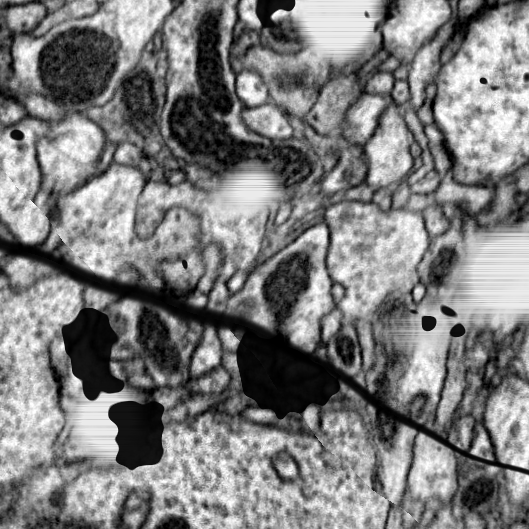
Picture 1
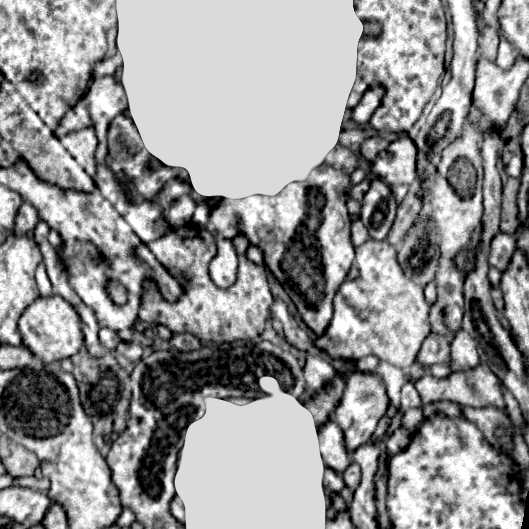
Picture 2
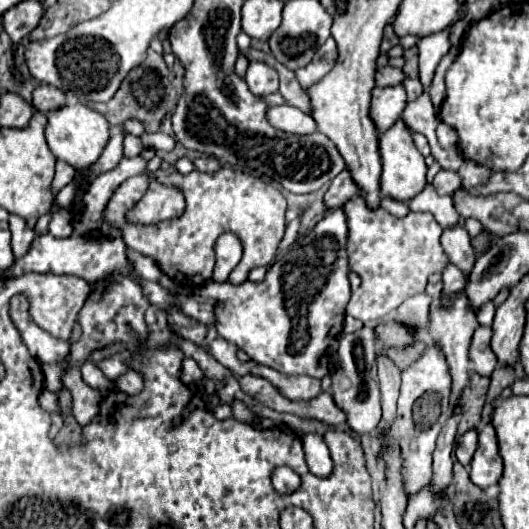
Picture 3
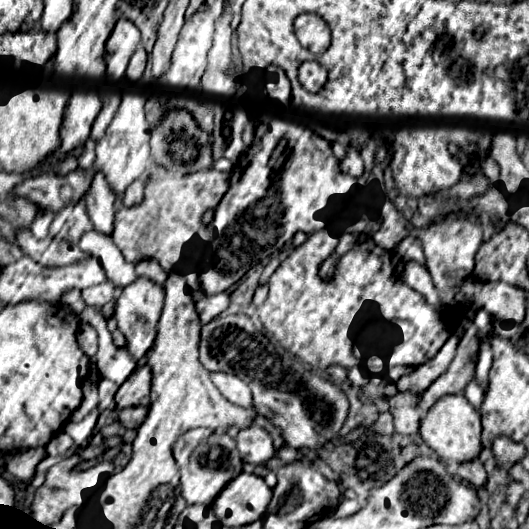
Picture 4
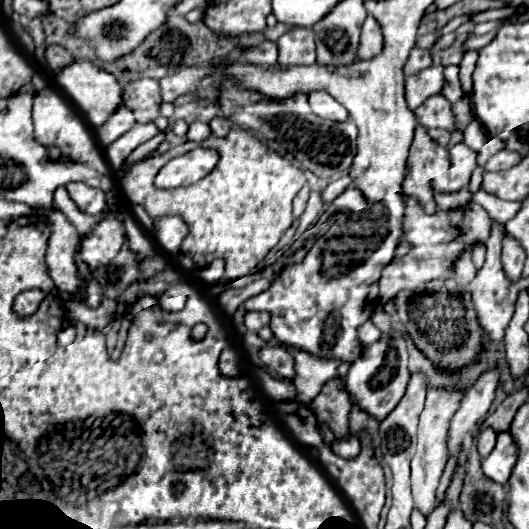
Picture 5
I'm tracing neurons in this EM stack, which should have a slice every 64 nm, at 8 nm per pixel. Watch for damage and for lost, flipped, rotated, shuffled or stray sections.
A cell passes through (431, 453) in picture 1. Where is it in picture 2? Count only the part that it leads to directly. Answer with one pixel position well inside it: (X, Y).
(496, 92)

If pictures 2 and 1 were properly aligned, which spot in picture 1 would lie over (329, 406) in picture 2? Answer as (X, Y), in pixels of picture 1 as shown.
(356, 152)

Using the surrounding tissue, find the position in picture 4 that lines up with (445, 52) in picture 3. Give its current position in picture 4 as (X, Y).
(71, 426)

